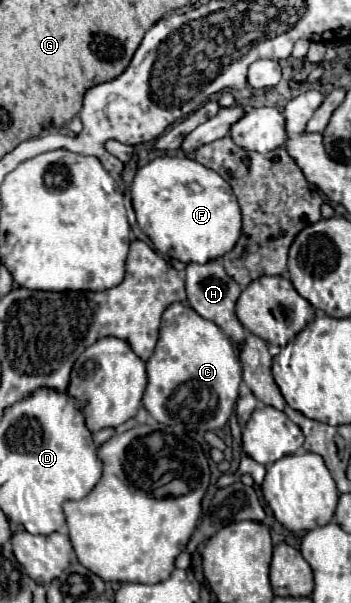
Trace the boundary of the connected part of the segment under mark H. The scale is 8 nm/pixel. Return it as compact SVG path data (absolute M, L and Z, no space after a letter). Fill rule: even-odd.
M211 260L207 264L187 264L185 268L185 284L187 284L187 300L189 306L201 314L207 320L213 320L227 336L231 342L241 344L245 342L245 328L241 326L237 314L235 314L235 302L241 294L241 288L237 286L237 282L233 282L233 278L229 278L223 270L221 264L217 264L219 260Z

